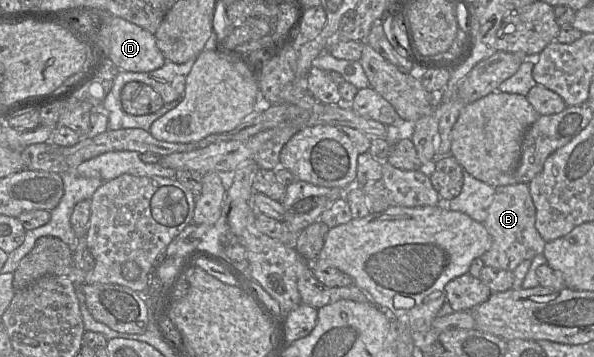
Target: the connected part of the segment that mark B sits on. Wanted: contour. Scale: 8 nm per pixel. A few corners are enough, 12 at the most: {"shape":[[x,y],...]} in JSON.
{"shape":[[527,183],[495,187],[485,266],[514,271],[542,254]]}

